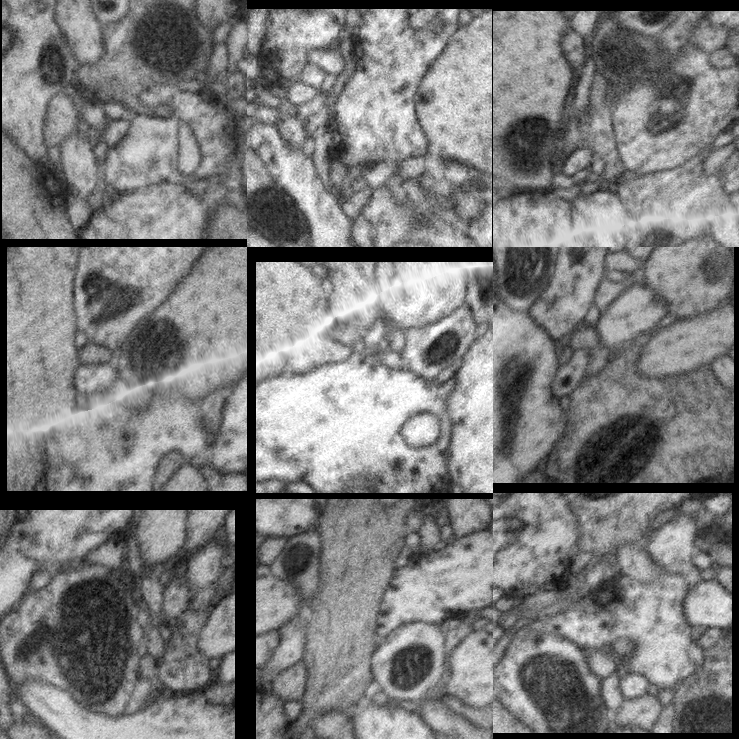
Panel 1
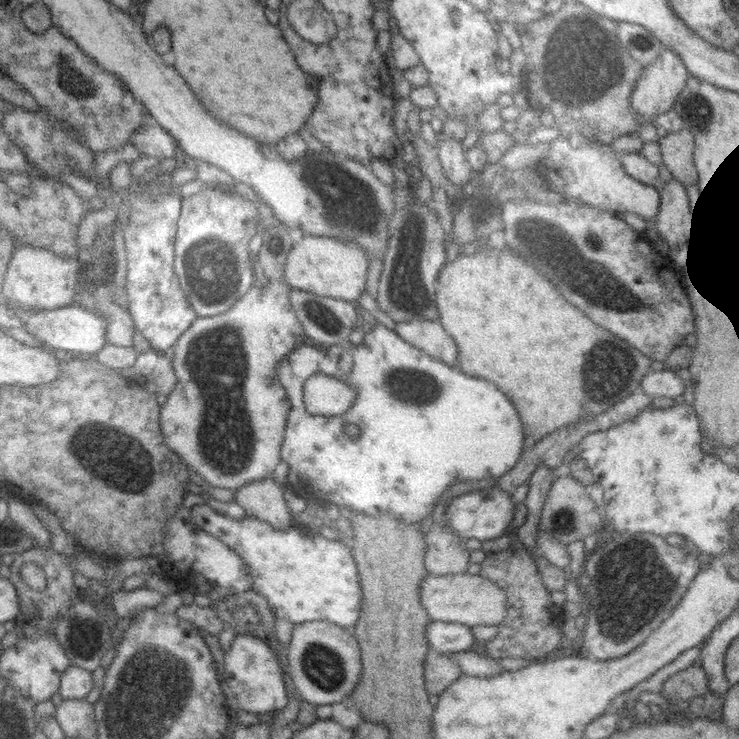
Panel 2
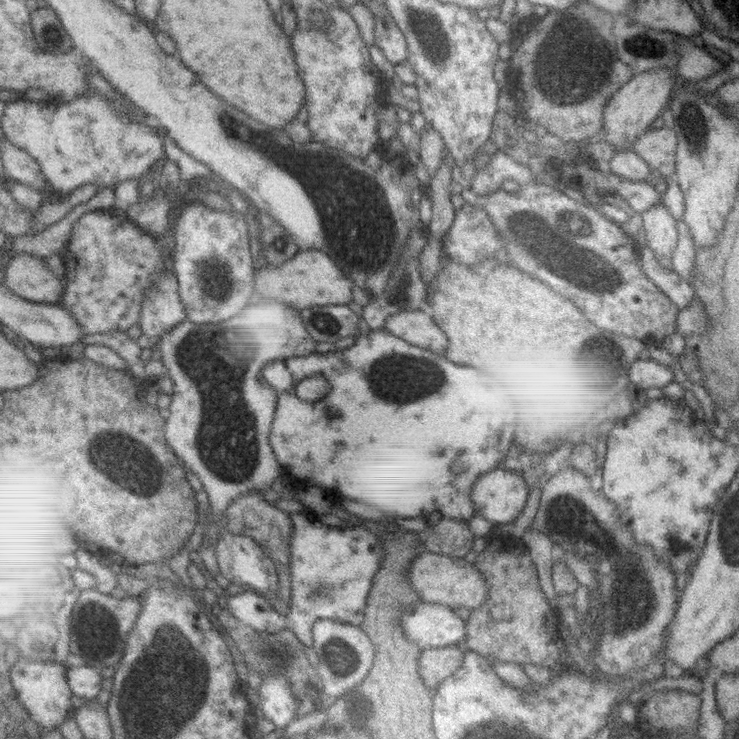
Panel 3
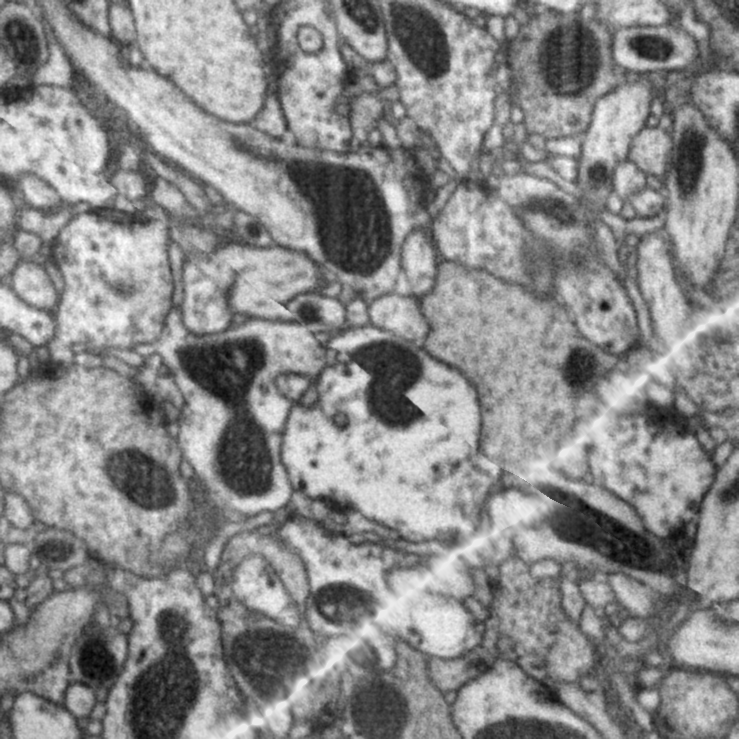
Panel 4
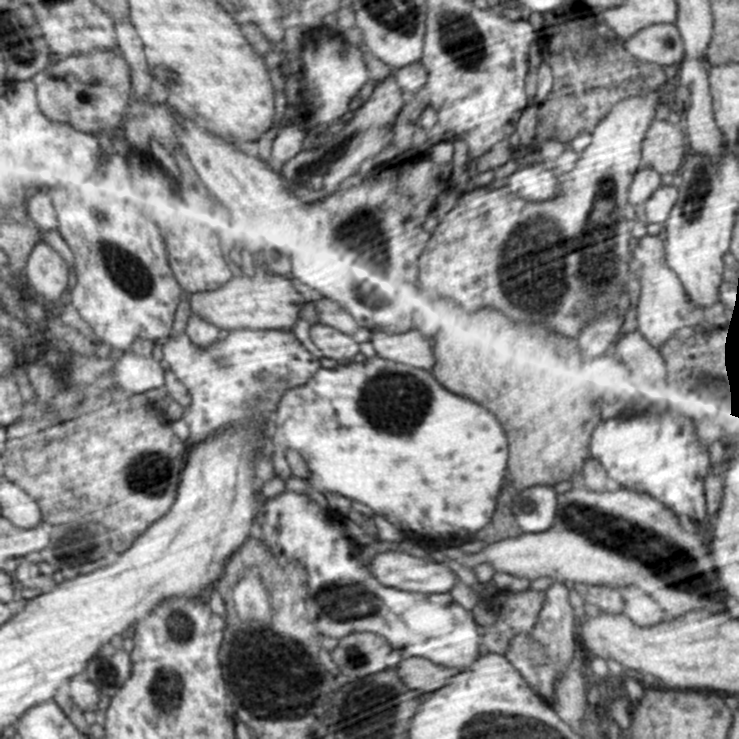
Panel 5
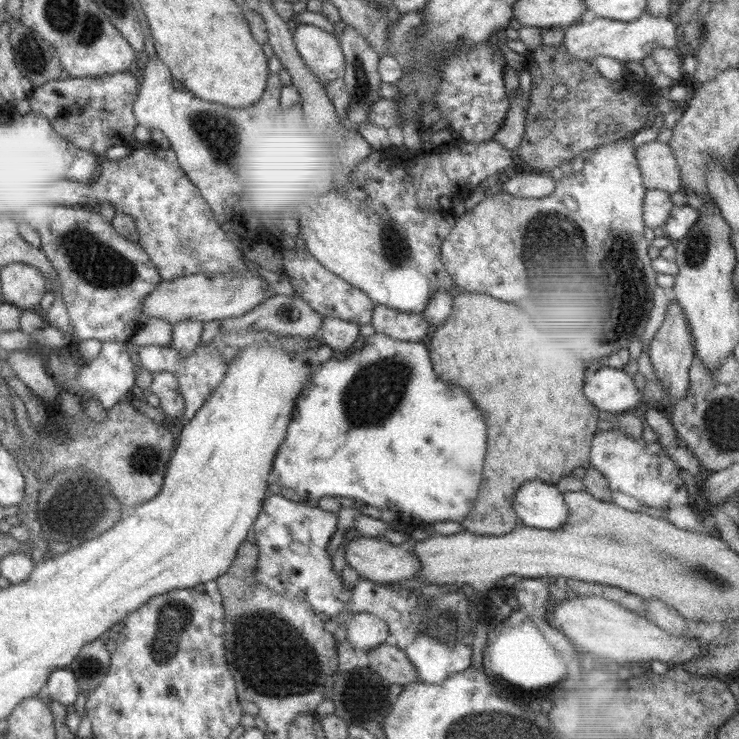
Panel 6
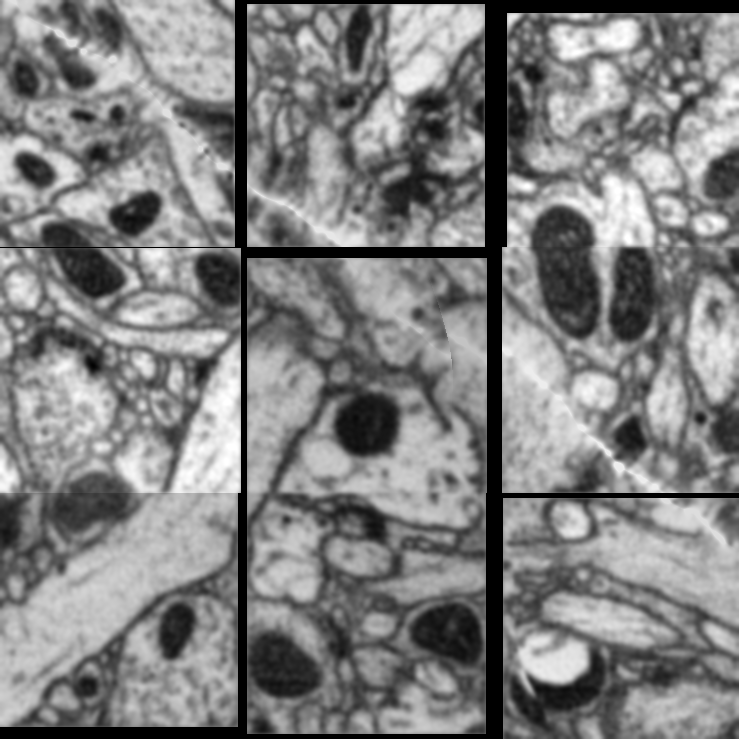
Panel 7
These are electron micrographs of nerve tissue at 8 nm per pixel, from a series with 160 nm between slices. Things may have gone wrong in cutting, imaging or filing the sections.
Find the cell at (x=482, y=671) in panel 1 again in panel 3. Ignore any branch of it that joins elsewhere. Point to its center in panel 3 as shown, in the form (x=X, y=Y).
(x=277, y=703)

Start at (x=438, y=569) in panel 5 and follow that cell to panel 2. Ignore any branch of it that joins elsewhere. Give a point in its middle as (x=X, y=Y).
(x=463, y=598)

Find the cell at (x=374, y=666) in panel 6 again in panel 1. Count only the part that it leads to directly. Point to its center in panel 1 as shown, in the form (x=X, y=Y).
(x=291, y=685)

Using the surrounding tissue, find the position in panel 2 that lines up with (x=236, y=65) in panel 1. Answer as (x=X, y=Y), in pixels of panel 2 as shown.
(x=510, y=86)

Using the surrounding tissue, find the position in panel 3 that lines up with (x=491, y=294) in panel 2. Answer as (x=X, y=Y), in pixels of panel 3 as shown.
(x=482, y=289)

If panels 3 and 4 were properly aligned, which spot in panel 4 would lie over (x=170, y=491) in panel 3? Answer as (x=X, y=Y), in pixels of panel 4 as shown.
(x=180, y=509)

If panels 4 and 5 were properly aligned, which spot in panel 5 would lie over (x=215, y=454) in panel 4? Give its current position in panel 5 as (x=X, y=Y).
(x=217, y=440)

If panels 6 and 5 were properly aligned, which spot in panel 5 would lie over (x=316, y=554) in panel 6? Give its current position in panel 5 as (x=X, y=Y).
(x=321, y=560)

